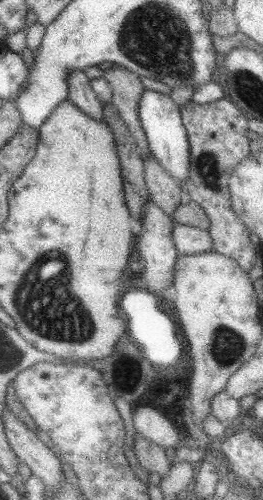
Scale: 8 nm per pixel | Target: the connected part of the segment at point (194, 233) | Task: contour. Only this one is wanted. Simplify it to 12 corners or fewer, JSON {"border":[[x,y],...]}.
{"border":[[176,223],[172,239],[179,255],[214,250],[210,232]]}

